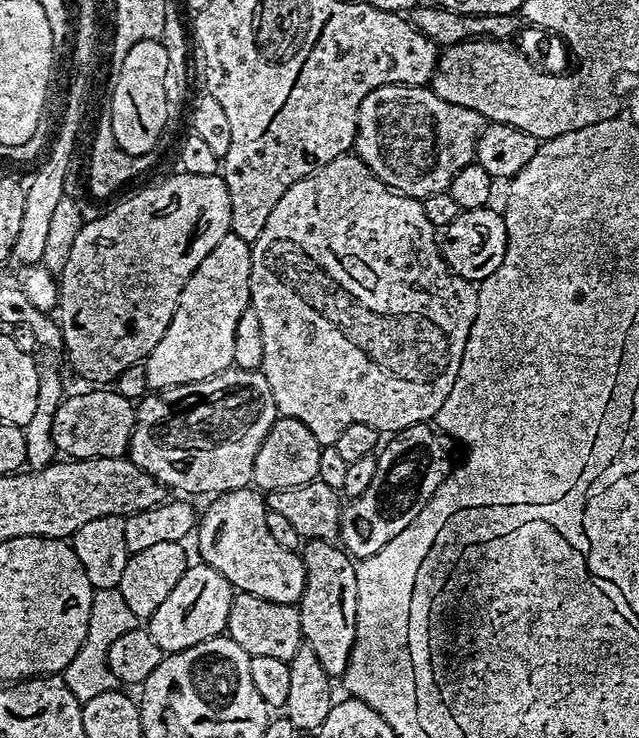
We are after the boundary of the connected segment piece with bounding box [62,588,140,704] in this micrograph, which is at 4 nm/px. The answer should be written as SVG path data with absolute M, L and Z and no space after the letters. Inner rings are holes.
M99 588L93 591L87 636L83 640L78 654L71 659L62 673L67 688L81 704L89 701L90 698L97 697L98 694L113 691L117 687L118 681L108 666L109 646L126 630L136 629L139 626L140 621L137 615L127 605L126 598L122 597L119 588Z

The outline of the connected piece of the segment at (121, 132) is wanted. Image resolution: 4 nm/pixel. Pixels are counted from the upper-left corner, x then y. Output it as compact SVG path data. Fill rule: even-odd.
M143 40L126 53L120 63L120 73L112 88L112 133L126 154L141 156L153 151L164 132L164 123L170 119L166 106L166 70L168 55L160 40Z

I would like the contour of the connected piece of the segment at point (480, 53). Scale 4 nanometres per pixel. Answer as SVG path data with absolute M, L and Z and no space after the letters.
M487 38L464 40L461 44L449 44L440 53L436 72L430 81L431 90L434 94L438 94L438 98L474 110L485 121L508 124L516 128L516 72L508 72L508 68L504 68L504 60L508 60L508 56L513 56L514 53L516 53L516 48L511 43Z

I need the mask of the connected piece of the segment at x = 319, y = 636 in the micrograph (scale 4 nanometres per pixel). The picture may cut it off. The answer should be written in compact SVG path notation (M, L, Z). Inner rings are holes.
M310 584L298 605L305 643L311 646L319 669L332 678L341 677L355 644L358 584Z

